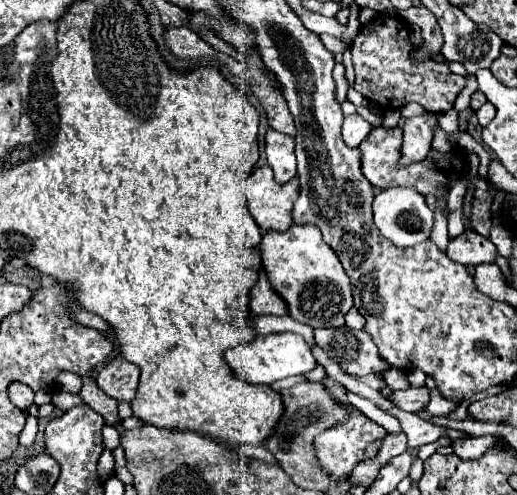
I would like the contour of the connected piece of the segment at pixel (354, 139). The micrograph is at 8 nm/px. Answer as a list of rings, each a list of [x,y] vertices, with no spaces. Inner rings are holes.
[[[351,114],[343,122],[343,140],[347,142],[347,146],[359,146],[361,140],[371,132],[371,128],[373,126],[359,114]]]

